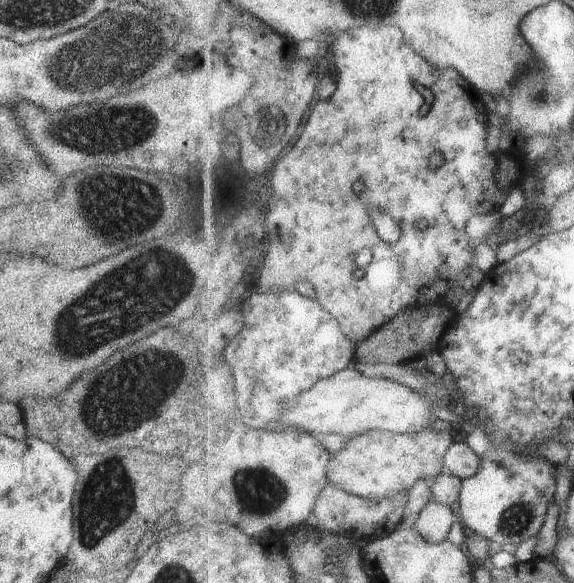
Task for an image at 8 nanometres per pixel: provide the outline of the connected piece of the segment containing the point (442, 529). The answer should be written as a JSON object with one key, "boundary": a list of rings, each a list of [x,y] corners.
{"boundary":[[[434,499],[428,503],[417,521],[417,531],[426,537],[429,543],[445,543],[455,521],[460,518],[449,505],[443,505]]]}

